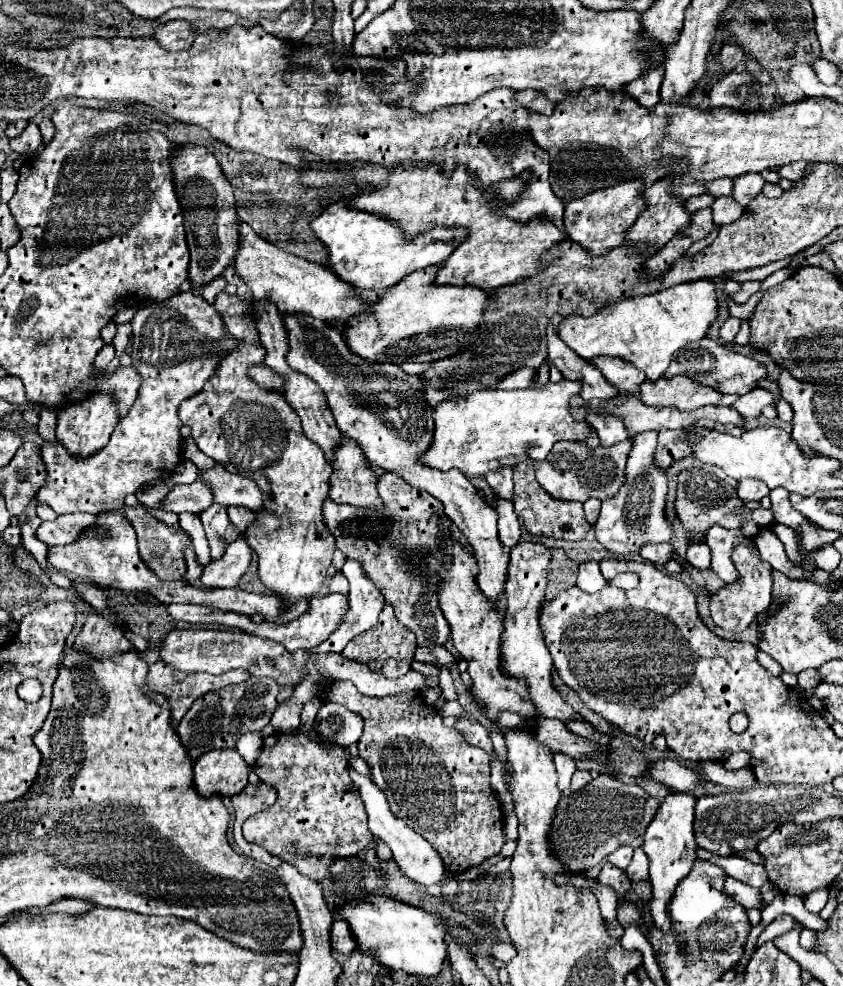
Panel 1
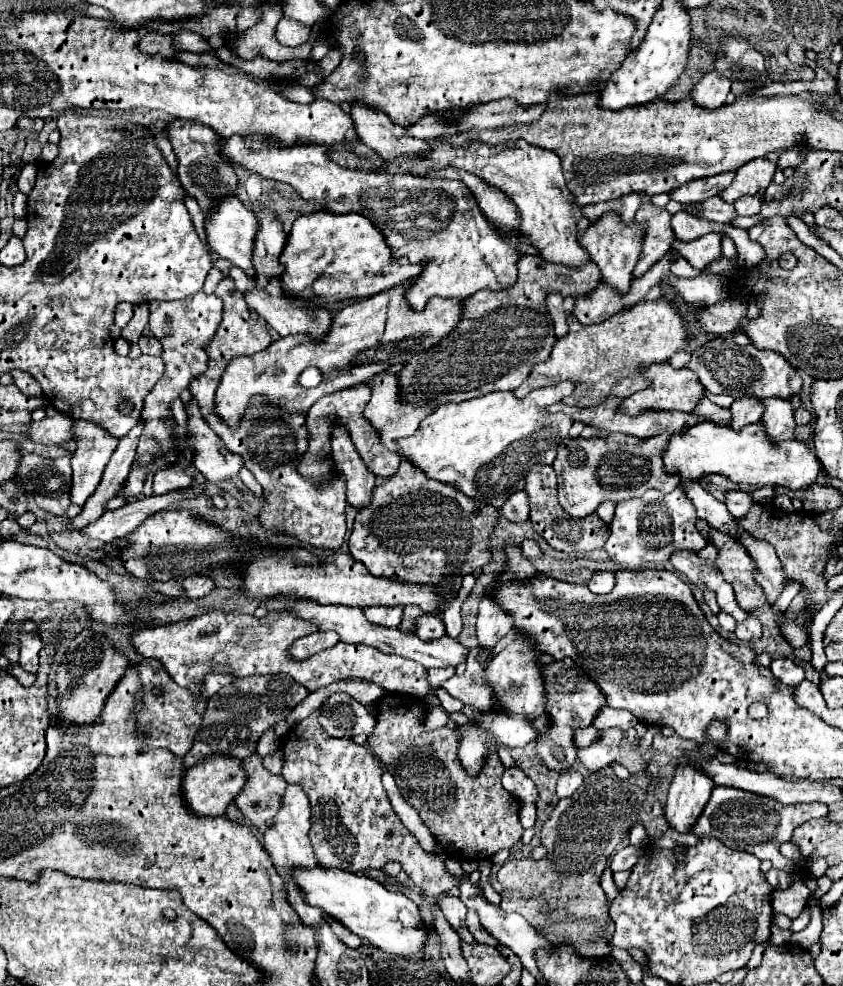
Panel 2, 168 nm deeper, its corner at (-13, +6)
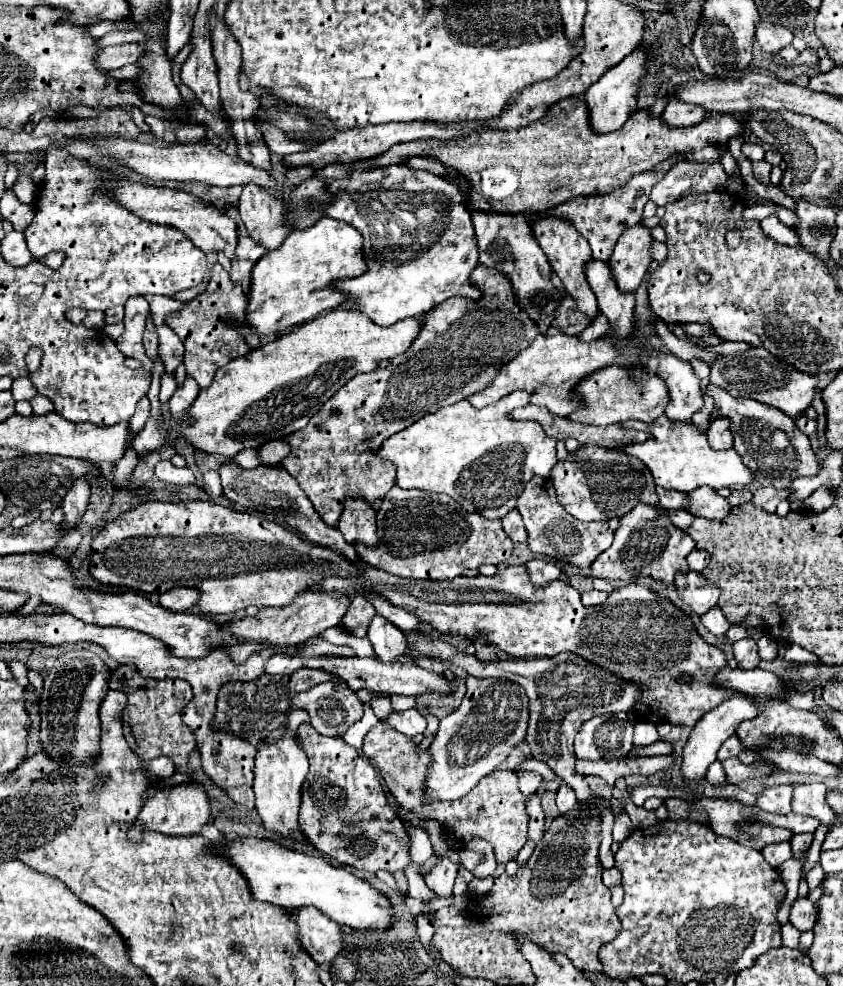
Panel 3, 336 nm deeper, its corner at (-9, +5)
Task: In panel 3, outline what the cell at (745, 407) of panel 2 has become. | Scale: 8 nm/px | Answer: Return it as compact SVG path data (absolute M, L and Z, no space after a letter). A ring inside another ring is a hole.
M717 418L711 426L709 426L709 444L715 450L725 450L733 446L733 432L729 432L729 418Z

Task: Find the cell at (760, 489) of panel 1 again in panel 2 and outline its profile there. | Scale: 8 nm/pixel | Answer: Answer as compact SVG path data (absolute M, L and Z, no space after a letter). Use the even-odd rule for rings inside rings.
M741 489L739 491L727 491L725 505L733 517L741 519L749 511L749 507L753 505L753 499L751 499L749 491L741 491Z

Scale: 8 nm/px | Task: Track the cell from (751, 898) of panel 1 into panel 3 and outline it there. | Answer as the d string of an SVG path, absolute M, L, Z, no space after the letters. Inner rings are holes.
M797 896L797 900L791 906L791 912L789 912L789 922L797 930L813 930L815 920L817 920L817 914L815 914L813 902L807 896L805 898Z

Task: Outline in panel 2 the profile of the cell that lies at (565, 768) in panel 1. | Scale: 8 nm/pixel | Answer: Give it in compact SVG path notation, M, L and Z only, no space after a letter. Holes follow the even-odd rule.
M569 771L569 773L561 773L559 781L557 781L557 797L563 799L563 797L571 797L583 783L583 777L581 773L577 771Z

